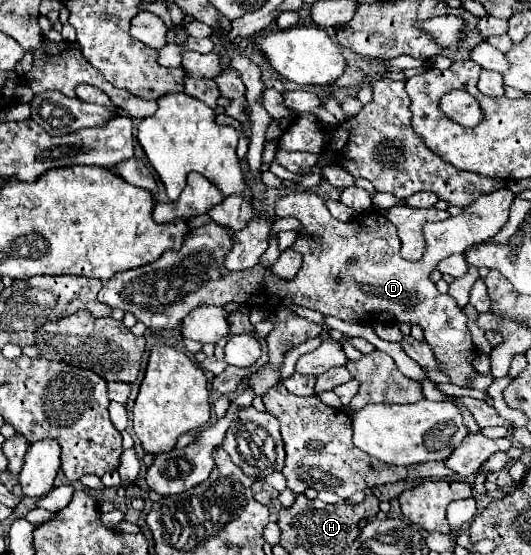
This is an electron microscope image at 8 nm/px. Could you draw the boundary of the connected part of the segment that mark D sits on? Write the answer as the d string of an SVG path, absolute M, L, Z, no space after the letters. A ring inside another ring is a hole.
M293 189L287 195L283 195L277 205L275 205L275 215L277 217L295 217L301 223L301 229L297 231L299 239L291 245L293 251L299 251L303 255L303 265L299 269L299 273L293 279L281 279L271 271L271 265L255 265L249 271L229 271L225 269L225 253L229 253L231 249L231 241L235 241L235 233L229 228L222 227L209 221L207 225L193 229L183 247L179 251L165 251L157 261L145 265L145 267L137 267L137 269L129 269L129 271L121 271L117 273L113 279L109 279L103 289L99 291L99 301L109 305L109 307L117 307L123 311L129 311L135 315L137 321L145 323L151 329L175 329L181 325L181 321L191 313L191 309L199 307L199 305L225 305L225 303L243 303L249 307L259 307L265 311L265 319L273 323L271 333L265 337L267 347L269 347L269 361L259 367L255 373L247 375L243 379L243 385L253 389L253 393L257 397L263 397L271 387L279 385L281 379L281 361L283 355L289 347L299 345L311 337L317 337L321 333L321 327L317 323L311 323L303 317L283 317L287 313L293 313L293 307L307 307L313 311L319 311L323 317L337 317L343 321L361 321L361 319L373 319L373 321L411 321L421 325L425 339L433 345L433 353L439 361L439 369L441 373L451 377L451 383L455 385L467 385L469 377L475 373L473 369L473 355L469 353L469 349L473 347L471 341L471 333L467 327L467 315L461 313L461 309L457 307L455 299L449 295L441 295L433 281L429 279L429 273L433 269L437 269L439 261L457 255L457 253L465 253L465 249L469 249L471 245L477 243L485 243L489 241L507 221L509 217L509 207L513 201L513 191L511 189L497 189L491 195L481 195L473 205L465 207L461 215L457 217L449 217L445 221L427 222L423 225L423 235L426 242L426 251L421 261L405 261L399 255L399 237L397 237L397 227L381 213L381 211L363 211L357 213L351 221L341 223L335 217L331 217L331 213L327 211L325 203L321 197L317 197L311 191L303 191L303 189Z

